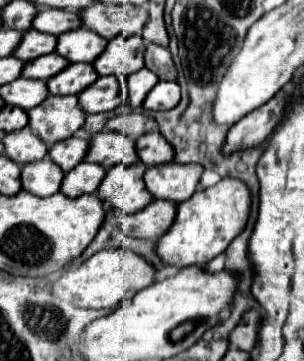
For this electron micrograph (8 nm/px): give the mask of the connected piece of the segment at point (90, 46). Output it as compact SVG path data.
M78 27L78 31L66 31L64 35L58 35L56 53L70 63L92 63L96 55L100 55L106 47L106 39L100 39L94 31L88 31L84 27Z

